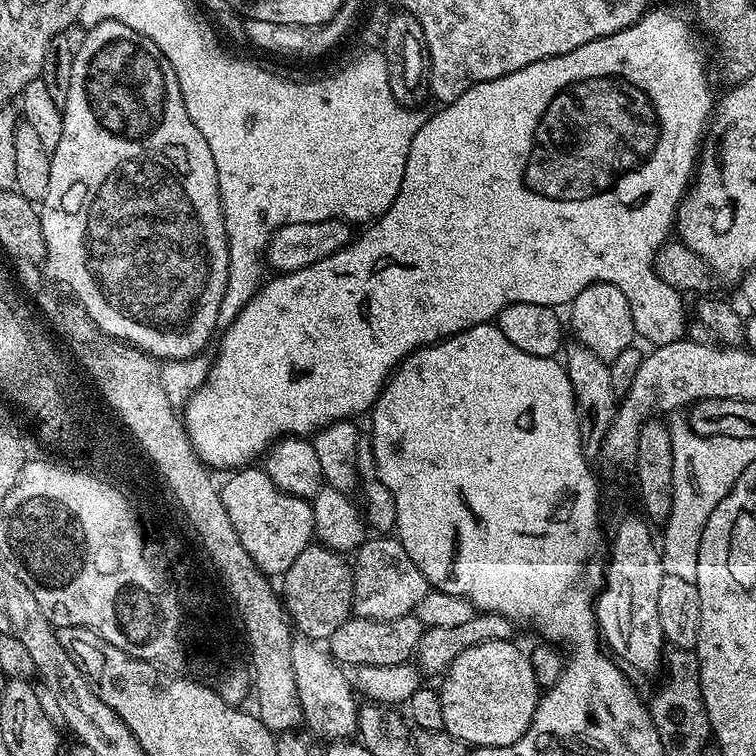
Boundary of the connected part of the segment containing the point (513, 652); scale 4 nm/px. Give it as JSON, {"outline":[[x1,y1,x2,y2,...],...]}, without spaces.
{"outline":[[512,640,482,642,462,650,444,673,442,683,438,691,444,731,478,748,501,748,518,742,532,725,542,695,528,652]]}

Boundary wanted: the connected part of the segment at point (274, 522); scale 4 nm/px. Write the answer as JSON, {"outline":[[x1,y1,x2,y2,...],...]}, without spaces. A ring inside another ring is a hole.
{"outline":[[245,466,233,471,225,484,219,485,222,506,226,506,226,514,230,514,230,522,234,522,234,534,238,534,238,542,246,546,246,554,257,568,269,578,280,578,306,550,314,540,314,514,309,501,301,496,286,494,274,486,274,482,260,466]]}

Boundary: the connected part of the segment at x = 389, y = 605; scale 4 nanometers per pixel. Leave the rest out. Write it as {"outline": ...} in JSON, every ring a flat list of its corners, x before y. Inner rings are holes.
{"outline":[[396,538,365,539,354,552,352,564,352,610,364,620,393,620,415,613,418,602,426,598,430,585,422,570,414,566,410,554]]}

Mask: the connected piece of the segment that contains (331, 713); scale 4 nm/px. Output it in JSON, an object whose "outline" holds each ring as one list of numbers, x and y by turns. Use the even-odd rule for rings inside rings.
{"outline":[[303,638,293,641,291,654,305,727,314,736,328,742,351,739,358,732,357,714,360,704,349,675,347,678,344,674,345,669,315,641]]}

